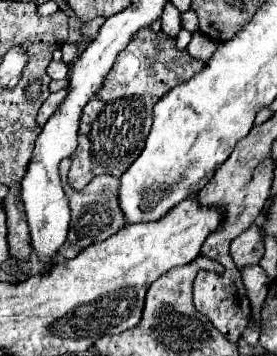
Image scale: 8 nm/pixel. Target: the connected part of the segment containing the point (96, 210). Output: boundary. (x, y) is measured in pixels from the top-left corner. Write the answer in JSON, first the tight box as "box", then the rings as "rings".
{"box":[60,158,126,258],"rings":[[[64,158],[64,160],[60,162],[60,178],[62,178],[64,192],[66,192],[68,200],[70,200],[72,220],[70,220],[68,240],[66,240],[64,246],[60,248],[60,254],[62,254],[64,258],[76,258],[78,252],[82,252],[84,248],[88,248],[90,244],[104,242],[106,238],[114,236],[114,234],[126,224],[126,218],[124,218],[124,214],[122,214],[122,208],[118,206],[118,178],[114,178],[114,176],[98,176],[98,178],[94,178],[94,182],[90,182],[84,190],[76,192],[74,188],[68,186],[68,180],[66,180],[68,168],[70,168],[70,158]]]}

